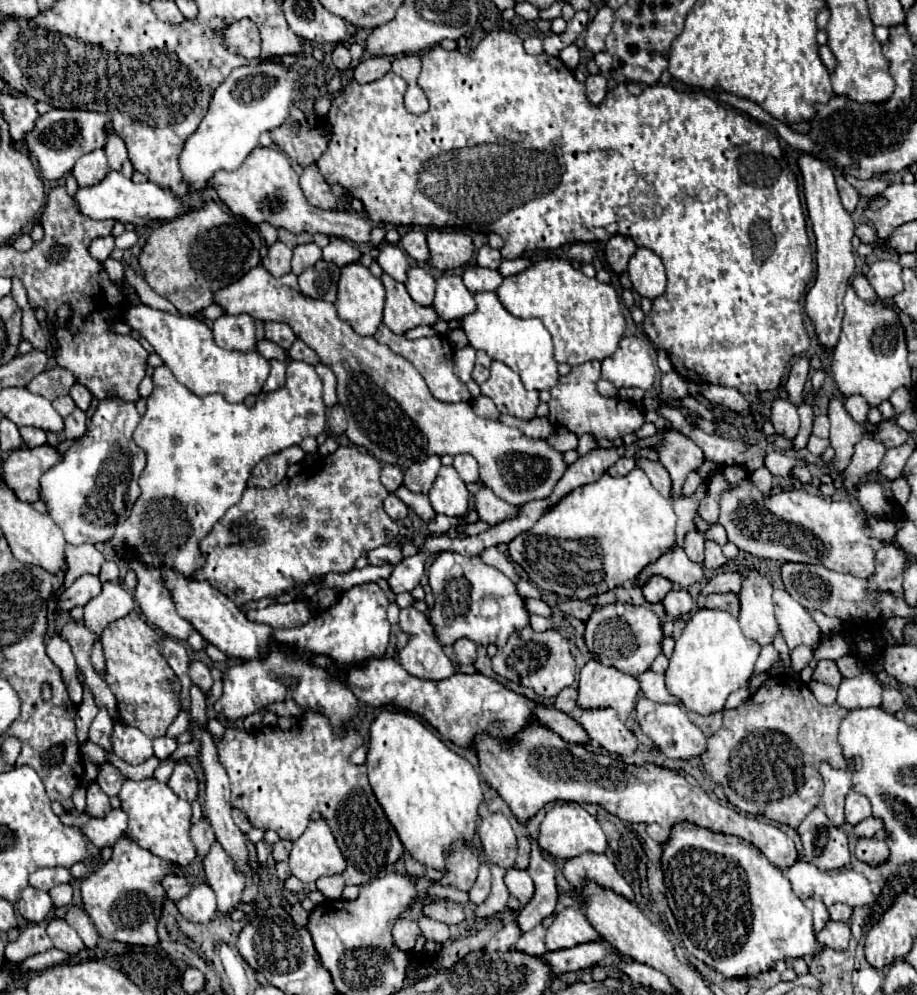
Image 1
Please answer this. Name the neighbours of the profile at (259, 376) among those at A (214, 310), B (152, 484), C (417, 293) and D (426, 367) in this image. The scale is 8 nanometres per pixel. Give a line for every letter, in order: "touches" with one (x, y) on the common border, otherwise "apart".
A: touches (195, 318)
B: touches (194, 392)
C: apart
D: apart

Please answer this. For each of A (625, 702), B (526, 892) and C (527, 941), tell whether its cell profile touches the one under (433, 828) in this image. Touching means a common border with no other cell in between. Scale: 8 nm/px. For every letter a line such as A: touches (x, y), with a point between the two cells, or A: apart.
A: apart
B: apart
C: apart

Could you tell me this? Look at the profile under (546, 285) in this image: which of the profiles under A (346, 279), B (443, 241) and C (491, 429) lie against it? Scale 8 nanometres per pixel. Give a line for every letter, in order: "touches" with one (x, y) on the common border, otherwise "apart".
A: apart
B: apart
C: apart

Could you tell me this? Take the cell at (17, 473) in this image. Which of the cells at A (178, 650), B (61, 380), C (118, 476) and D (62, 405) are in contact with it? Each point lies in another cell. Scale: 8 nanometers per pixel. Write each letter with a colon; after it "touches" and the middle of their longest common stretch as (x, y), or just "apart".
A: apart
B: apart
C: touches (44, 472)
D: apart

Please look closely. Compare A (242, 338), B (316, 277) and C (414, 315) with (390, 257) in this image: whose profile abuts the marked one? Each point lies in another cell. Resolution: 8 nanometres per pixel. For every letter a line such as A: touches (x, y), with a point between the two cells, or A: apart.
A: apart
B: apart
C: touches (393, 278)

